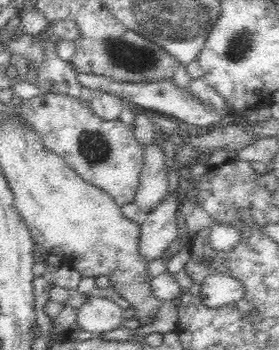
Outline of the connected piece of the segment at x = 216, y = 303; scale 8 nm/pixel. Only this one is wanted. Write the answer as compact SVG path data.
M209 274L201 285L201 303L209 309L223 309L245 297L245 285L227 274Z

